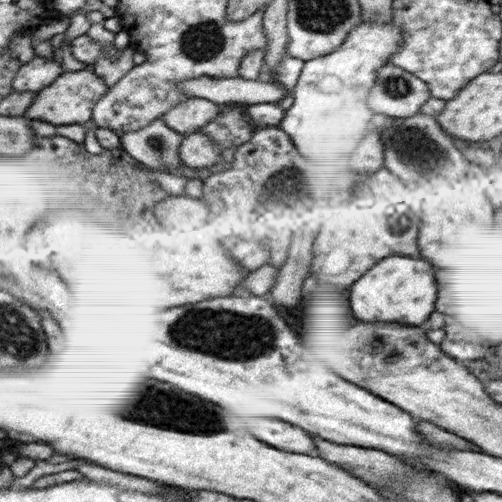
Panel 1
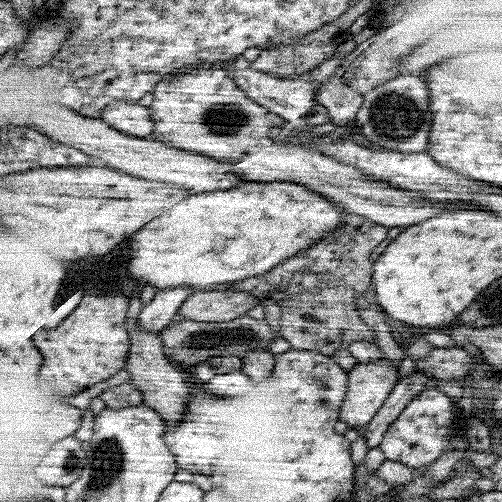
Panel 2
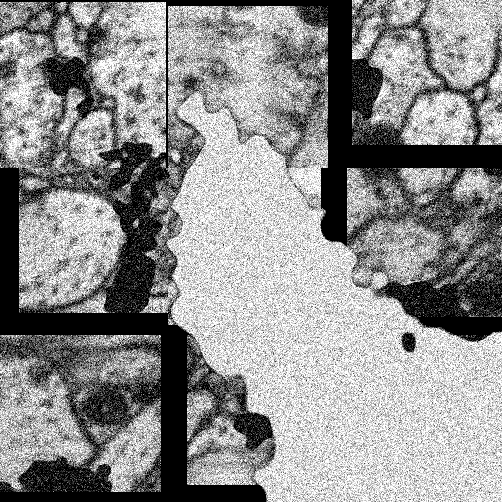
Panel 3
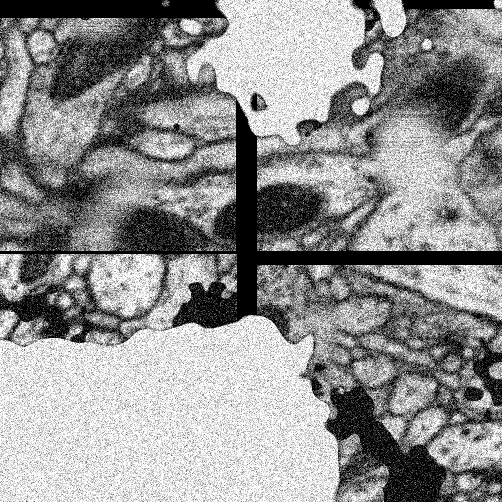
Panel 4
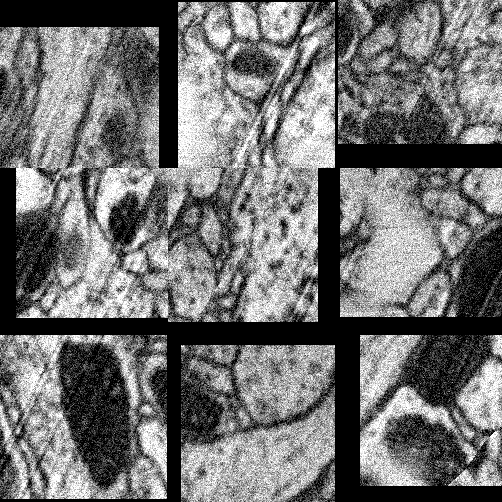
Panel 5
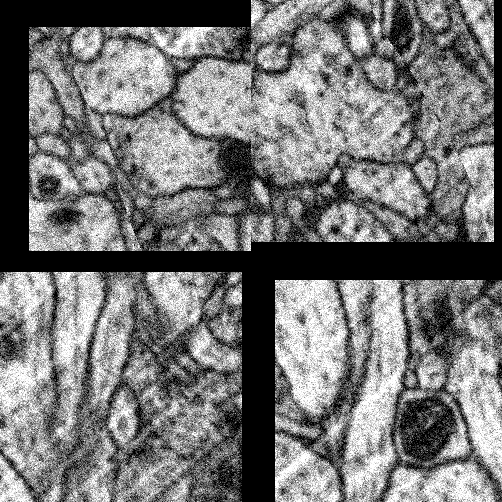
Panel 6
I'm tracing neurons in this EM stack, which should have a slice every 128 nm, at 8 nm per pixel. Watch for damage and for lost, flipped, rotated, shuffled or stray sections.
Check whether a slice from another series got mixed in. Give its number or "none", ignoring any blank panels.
none

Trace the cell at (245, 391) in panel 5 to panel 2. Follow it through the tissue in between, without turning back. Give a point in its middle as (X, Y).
(427, 277)

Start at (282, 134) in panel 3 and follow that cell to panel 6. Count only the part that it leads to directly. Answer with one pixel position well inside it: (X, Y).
(400, 29)

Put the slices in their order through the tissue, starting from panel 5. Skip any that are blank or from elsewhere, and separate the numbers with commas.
5, 4, 1, 6, 2, 3

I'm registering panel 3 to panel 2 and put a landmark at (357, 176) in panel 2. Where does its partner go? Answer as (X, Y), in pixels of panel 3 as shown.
(130, 342)

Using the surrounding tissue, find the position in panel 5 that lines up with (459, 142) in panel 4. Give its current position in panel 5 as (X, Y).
(146, 403)

